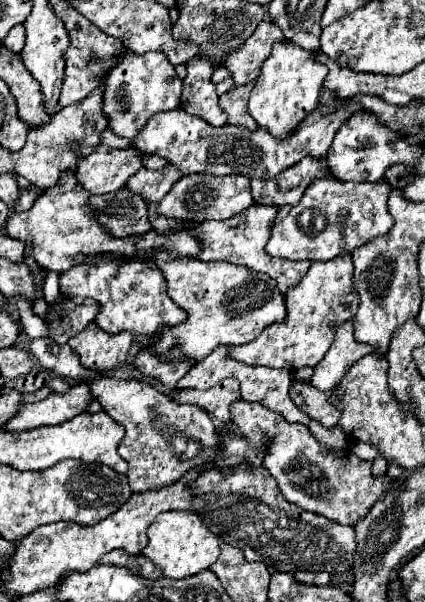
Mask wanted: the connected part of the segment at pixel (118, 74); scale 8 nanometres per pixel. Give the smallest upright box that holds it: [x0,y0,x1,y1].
[103,51,183,139]

